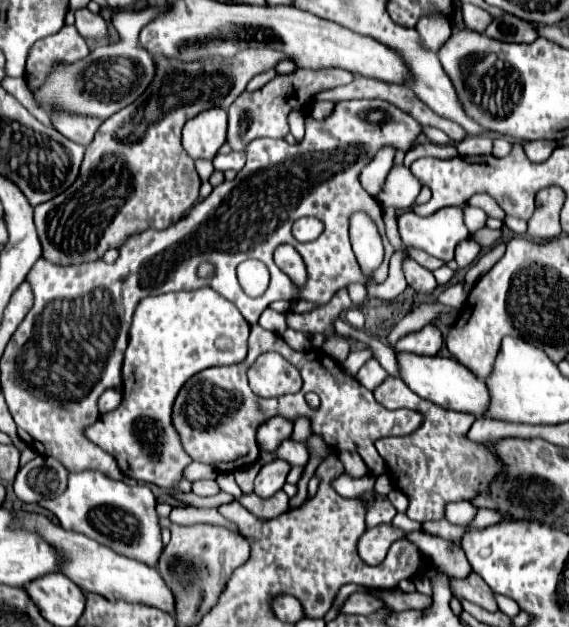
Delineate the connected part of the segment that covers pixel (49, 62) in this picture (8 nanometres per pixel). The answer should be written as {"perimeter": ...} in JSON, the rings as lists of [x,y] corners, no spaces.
{"perimeter":[[[63,25],[61,31],[39,39],[27,57],[27,83],[33,91],[41,89],[55,65],[71,65],[89,55],[89,47],[73,25]]]}

